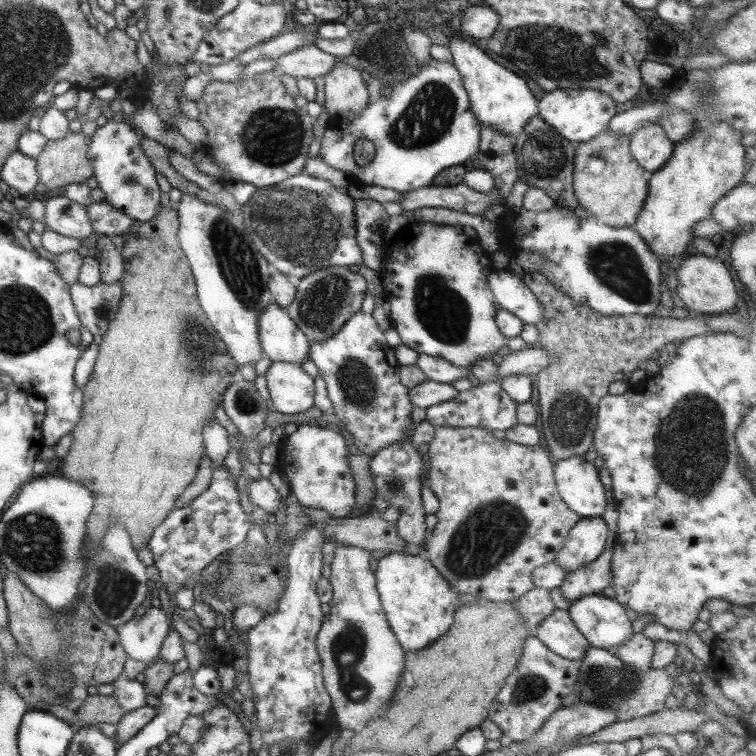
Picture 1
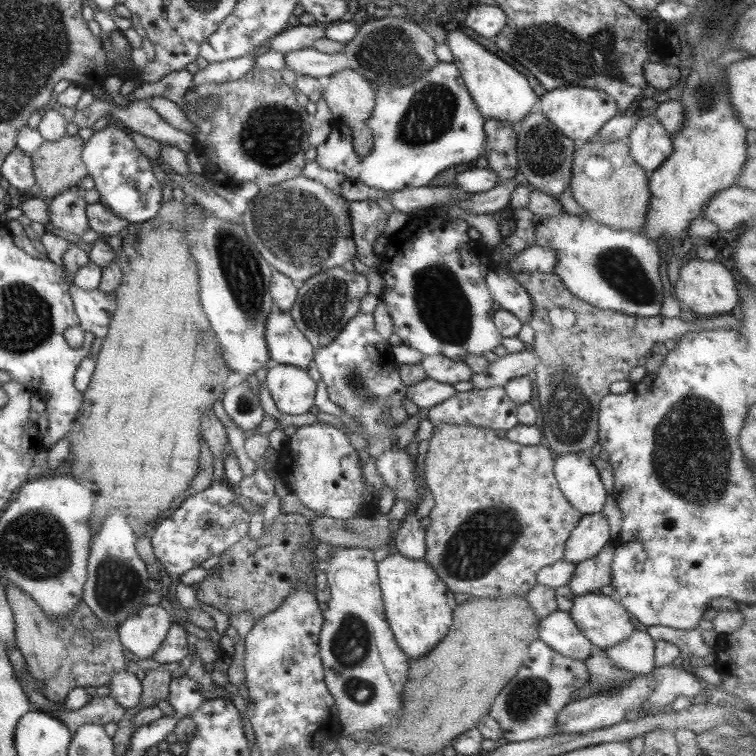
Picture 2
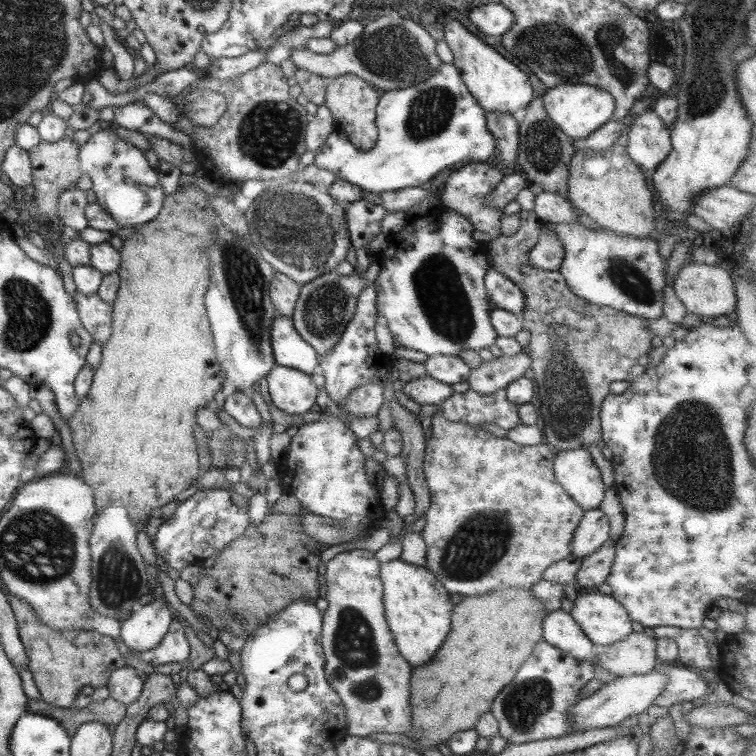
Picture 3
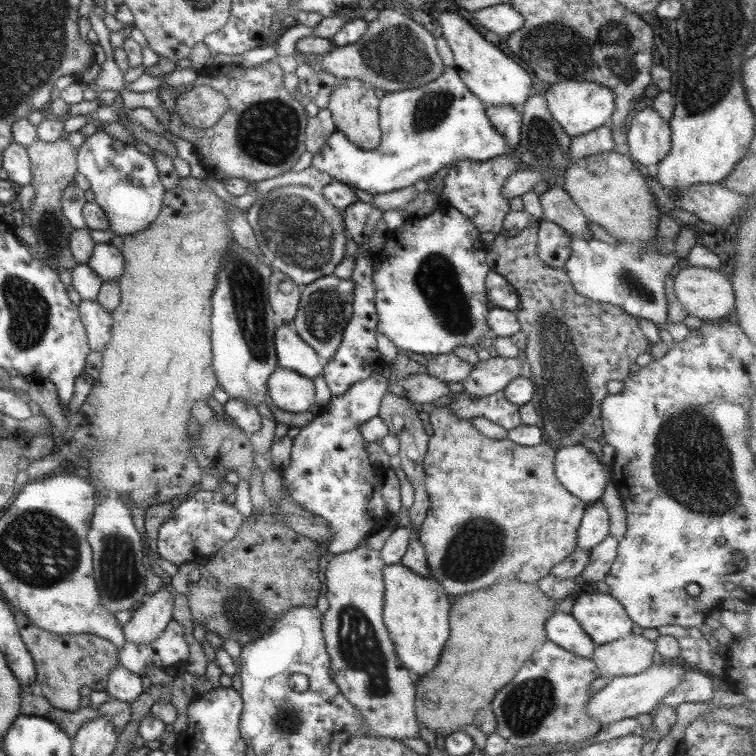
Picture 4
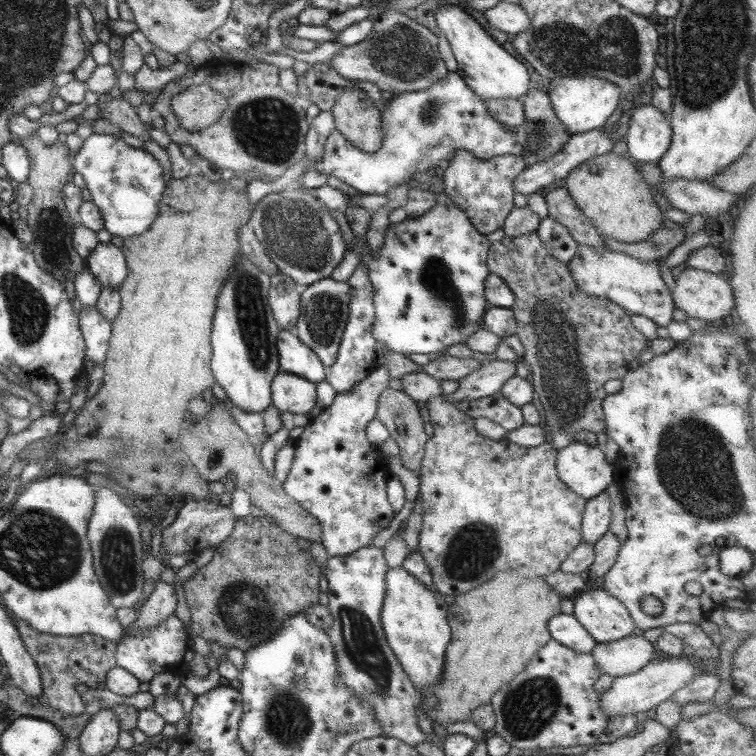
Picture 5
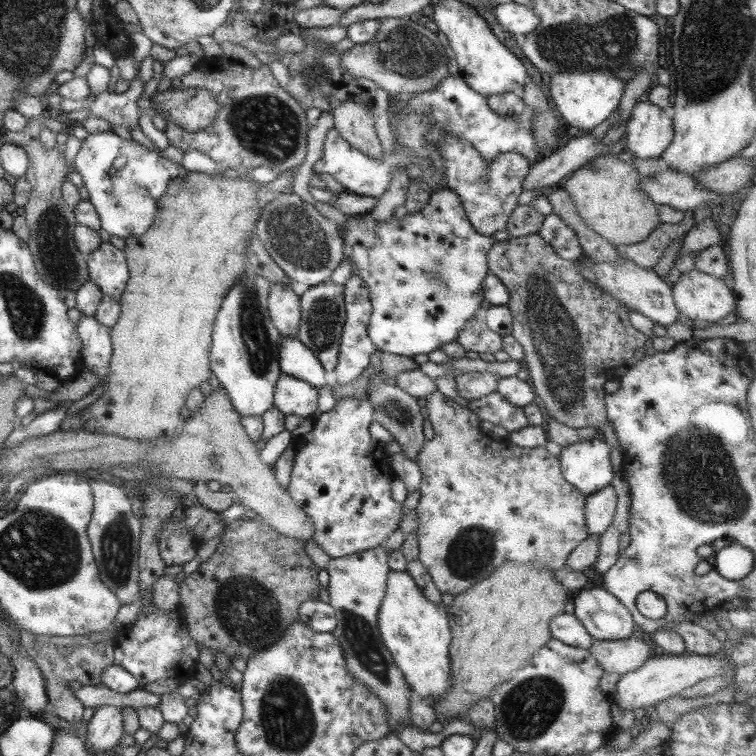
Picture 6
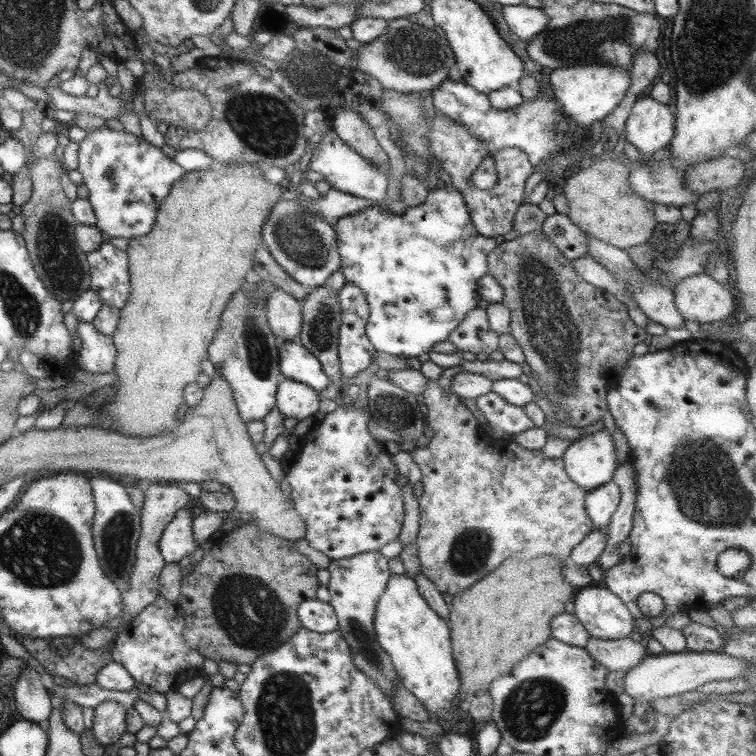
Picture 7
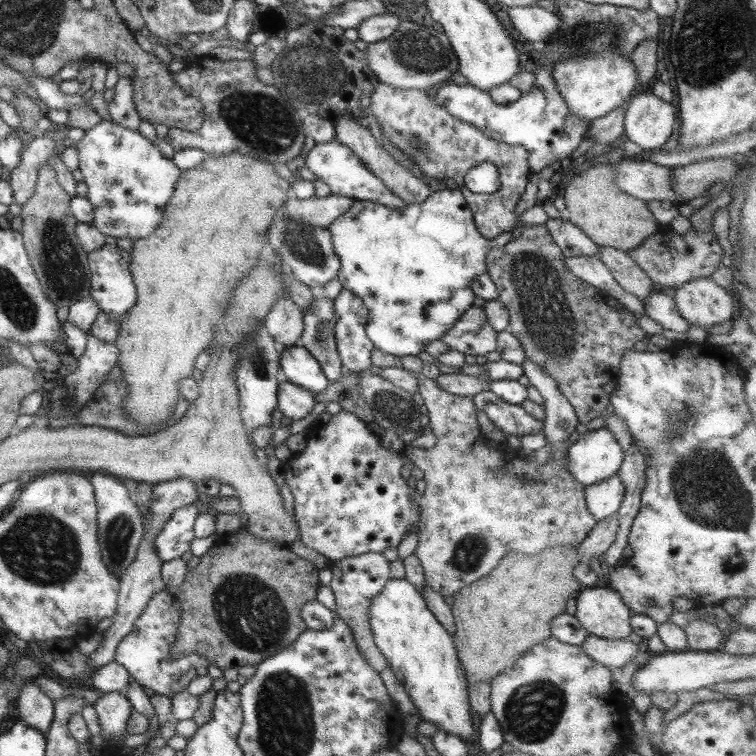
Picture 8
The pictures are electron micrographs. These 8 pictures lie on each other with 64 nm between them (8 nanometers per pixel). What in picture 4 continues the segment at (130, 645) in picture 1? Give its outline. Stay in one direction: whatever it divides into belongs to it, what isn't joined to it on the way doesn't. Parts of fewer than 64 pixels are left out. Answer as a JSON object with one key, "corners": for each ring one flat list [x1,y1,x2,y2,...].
{"corners":[[165,586,146,597,142,604,131,612,129,622,122,626,124,641,145,645,155,640,172,622,173,603,174,598]]}

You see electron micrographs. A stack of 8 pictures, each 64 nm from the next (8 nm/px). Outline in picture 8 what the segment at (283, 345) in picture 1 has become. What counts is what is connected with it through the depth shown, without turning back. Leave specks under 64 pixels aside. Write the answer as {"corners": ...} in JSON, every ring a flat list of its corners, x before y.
{"corners":[[297,343,289,347,281,347,279,351,282,379,307,389,313,395,325,390,329,382,322,374,317,360,308,350]]}

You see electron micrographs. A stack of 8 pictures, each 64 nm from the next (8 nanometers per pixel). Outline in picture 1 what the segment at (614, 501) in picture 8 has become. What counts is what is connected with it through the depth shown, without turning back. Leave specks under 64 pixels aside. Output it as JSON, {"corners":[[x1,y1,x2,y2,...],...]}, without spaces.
{"corners":[[600,516,580,518,567,532,561,548,557,550,554,564,568,573,591,563,605,548,607,531]]}

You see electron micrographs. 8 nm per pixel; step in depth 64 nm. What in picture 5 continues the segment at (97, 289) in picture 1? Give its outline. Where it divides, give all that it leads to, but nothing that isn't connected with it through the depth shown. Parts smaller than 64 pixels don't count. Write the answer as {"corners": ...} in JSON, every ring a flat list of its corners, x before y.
{"corners":[[81,306,78,313,78,326,85,342,84,360,102,364,111,334,110,322,105,320,105,316,95,306,91,308]]}

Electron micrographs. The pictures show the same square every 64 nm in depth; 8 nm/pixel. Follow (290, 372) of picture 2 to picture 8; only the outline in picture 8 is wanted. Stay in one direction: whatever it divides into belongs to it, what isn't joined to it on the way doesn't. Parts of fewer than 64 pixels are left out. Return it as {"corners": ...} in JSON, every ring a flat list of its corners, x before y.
{"corners":[[280,379,277,385,276,407,285,418,299,420,311,412,315,400,313,394,303,387]]}

